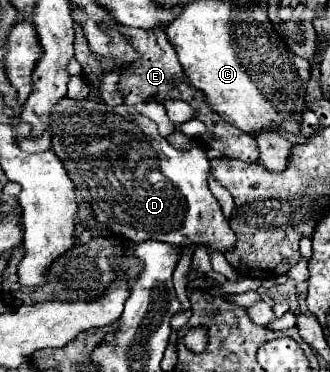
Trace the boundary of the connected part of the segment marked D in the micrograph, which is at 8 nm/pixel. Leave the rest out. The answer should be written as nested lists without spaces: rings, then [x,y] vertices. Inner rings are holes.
[[[67,96],[55,106],[49,134],[53,140],[53,152],[63,160],[77,192],[91,204],[95,218],[119,238],[131,242],[159,240],[171,246],[209,246],[223,254],[235,246],[237,236],[229,228],[219,202],[207,188],[209,158],[205,156],[205,148],[197,146],[195,140],[191,150],[177,150],[159,136],[157,124],[141,116],[133,106],[107,106],[93,98],[69,100]]]

